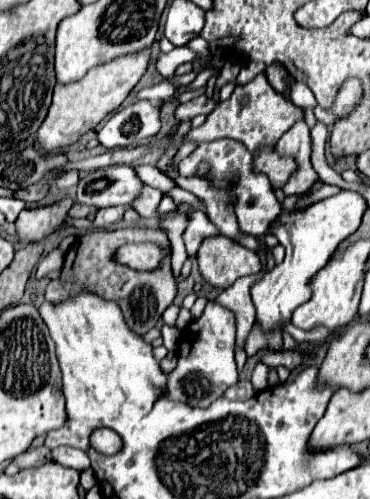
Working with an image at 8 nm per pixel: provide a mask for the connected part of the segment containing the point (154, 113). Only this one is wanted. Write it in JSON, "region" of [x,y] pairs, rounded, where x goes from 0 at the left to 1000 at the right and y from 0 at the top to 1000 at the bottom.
{"region":[[[376,200],[338,216],[305,224],[289,248],[268,261],[268,285],[289,297],[359,297],[381,285],[414,277],[435,248],[430,248],[430,220],[435,208],[408,208],[403,200]]]}

